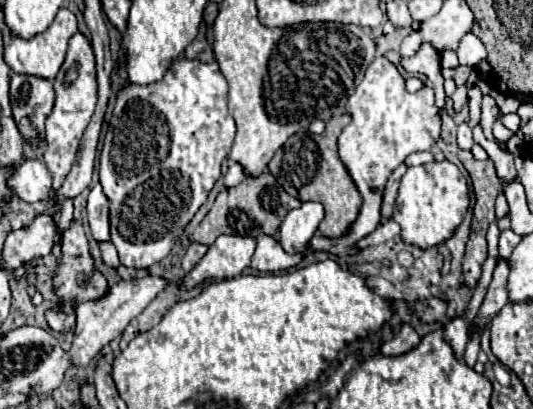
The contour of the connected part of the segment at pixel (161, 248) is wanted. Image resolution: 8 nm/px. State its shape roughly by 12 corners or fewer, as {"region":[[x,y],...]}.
{"region":[[216,61],[126,65],[100,183],[126,267],[162,261],[234,143]]}

